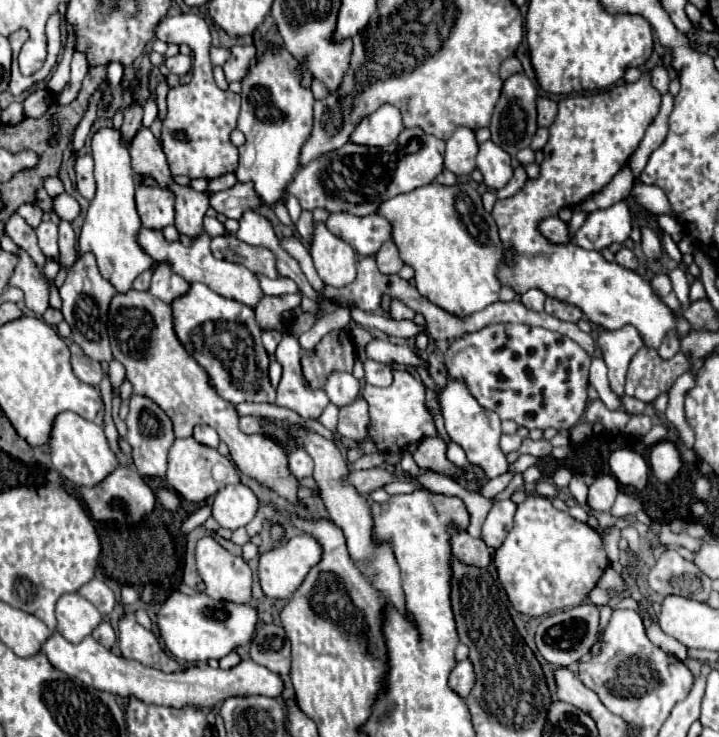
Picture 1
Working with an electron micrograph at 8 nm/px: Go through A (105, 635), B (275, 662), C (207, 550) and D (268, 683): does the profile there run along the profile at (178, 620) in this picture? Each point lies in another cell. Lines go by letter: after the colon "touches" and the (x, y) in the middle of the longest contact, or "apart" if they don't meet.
A: apart
B: touches (254, 633)
C: touches (225, 600)
D: touches (196, 663)

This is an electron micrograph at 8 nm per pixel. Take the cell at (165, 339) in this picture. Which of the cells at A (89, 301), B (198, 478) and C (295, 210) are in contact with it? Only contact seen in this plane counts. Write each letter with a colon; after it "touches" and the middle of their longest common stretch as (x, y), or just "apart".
A: touches (107, 327)
B: touches (233, 463)
C: apart

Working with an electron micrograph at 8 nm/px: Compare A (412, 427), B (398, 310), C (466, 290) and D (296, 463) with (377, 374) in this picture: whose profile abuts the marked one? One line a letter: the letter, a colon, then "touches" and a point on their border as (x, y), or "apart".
A: touches (383, 386)
B: apart
C: apart
D: apart

